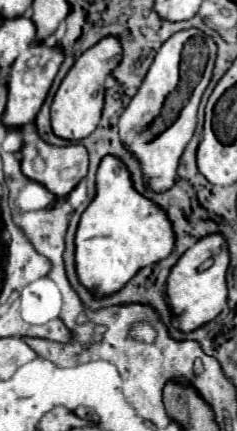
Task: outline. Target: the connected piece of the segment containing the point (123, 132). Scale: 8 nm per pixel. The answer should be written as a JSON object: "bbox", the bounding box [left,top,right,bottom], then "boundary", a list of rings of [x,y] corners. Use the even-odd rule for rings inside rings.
{"bbox":[119,29,217,193],"boundary":[[[187,29],[187,31],[181,31],[181,33],[175,33],[169,41],[163,43],[163,47],[159,49],[157,57],[153,59],[153,65],[149,67],[137,95],[131,99],[131,103],[127,105],[127,109],[123,111],[123,115],[119,117],[119,137],[121,137],[121,143],[125,145],[125,149],[139,161],[139,167],[143,171],[143,183],[145,187],[153,189],[155,193],[163,193],[167,189],[173,187],[175,183],[175,177],[177,177],[177,165],[179,165],[179,157],[183,153],[183,149],[187,147],[187,143],[191,141],[193,137],[193,131],[195,131],[195,123],[197,123],[197,107],[199,107],[199,101],[201,101],[201,95],[211,79],[211,71],[213,71],[213,61],[215,61],[215,53],[217,53],[217,47],[213,43],[213,39],[205,37],[199,29]],[[191,37],[201,37],[209,49],[209,61],[207,61],[207,67],[205,67],[205,73],[203,73],[203,81],[201,85],[195,87],[195,91],[191,93],[191,99],[189,103],[181,109],[181,115],[179,119],[167,127],[163,133],[159,133],[153,141],[147,139],[147,135],[143,135],[149,125],[159,117],[161,109],[163,109],[163,101],[169,93],[173,93],[179,85],[179,57],[181,57],[181,49],[183,45],[191,39]]]}

